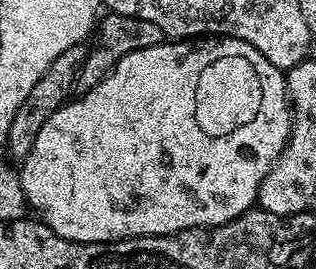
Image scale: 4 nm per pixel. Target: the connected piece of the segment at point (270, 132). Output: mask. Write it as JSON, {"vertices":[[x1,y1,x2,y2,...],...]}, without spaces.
{"vertices":[[218,36,216,38,201,38,196,42,163,42,159,46,151,46,147,50,135,50,131,54,127,54,127,58,123,58,116,64,108,76,102,78,90,92,82,92,76,98,70,99,59,110,55,110,55,114,51,114,51,118,47,118,43,130,39,130,39,134,35,138,35,146,31,146,31,154,27,154,25,160,20,161,19,175,21,185,25,191,25,199,28,207,38,212,40,223,46,224,52,232,59,234,68,240,75,242,83,242,84,244,109,244,112,240,127,240,135,236,176,236,183,230,191,230,192,228,214,228,223,222,231,222,235,218,239,218,244,212,257,204,257,195,261,189,263,178,269,172,270,166,279,158,279,154,285,149,285,145,289,142,289,125,291,123,291,105,289,103,289,89,285,87,286,73,282,69,271,66,271,62,267,62,267,58,263,58,263,54,259,54,259,50,255,50,255,46,251,46,242,40,236,40,230,36]]}

